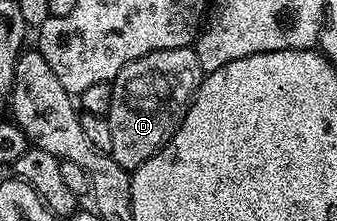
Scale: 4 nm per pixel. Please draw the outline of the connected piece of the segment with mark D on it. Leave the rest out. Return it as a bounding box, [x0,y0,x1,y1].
[108,46,203,173]

